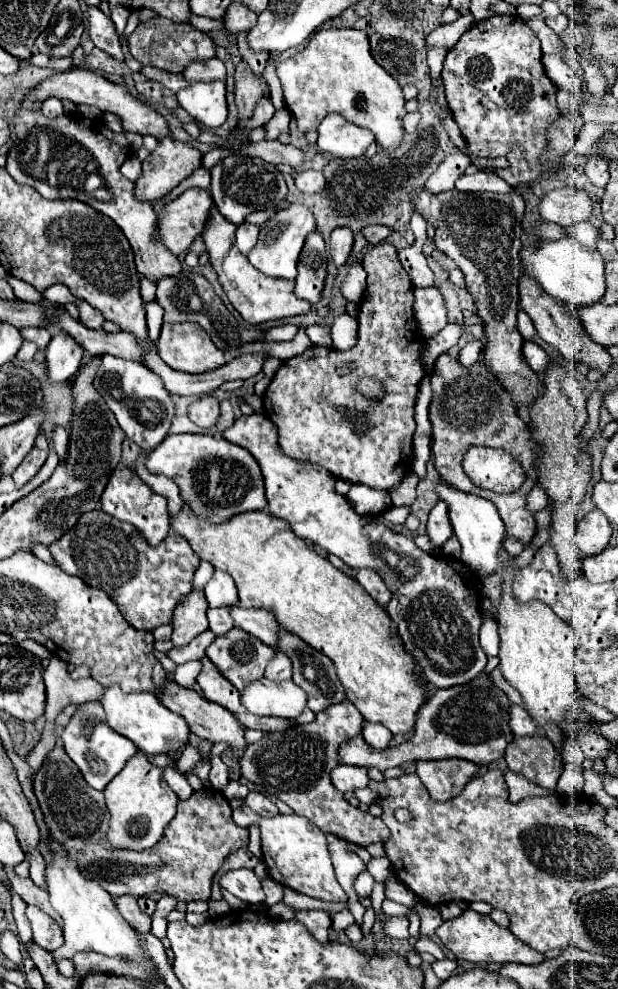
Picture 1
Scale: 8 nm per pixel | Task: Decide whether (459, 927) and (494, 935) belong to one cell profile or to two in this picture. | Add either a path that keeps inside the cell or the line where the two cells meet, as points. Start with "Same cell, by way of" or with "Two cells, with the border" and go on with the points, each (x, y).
Same cell, by way of (484, 933)

